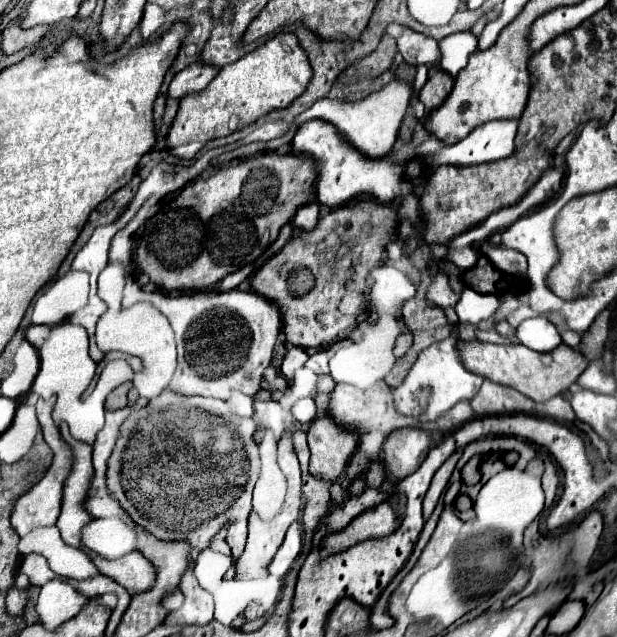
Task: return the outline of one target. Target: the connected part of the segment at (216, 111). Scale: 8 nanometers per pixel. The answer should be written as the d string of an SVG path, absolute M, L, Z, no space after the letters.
M279 33L239 61L221 67L203 91L181 99L171 125L171 137L167 135L167 147L179 159L193 159L207 141L227 137L255 123L269 111L289 107L305 91L309 79L311 65L297 43L297 37L291 33Z

